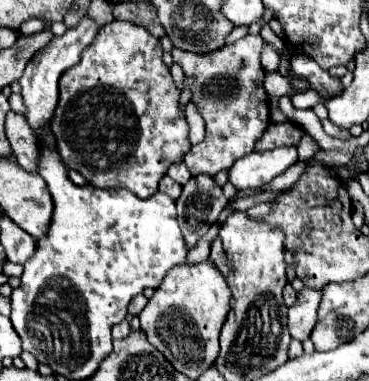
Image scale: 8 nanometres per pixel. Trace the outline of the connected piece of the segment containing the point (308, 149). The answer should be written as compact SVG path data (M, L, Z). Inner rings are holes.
M306 135L302 137L298 146L298 155L312 155L312 158L316 154L317 151L321 150L320 146L310 135Z

